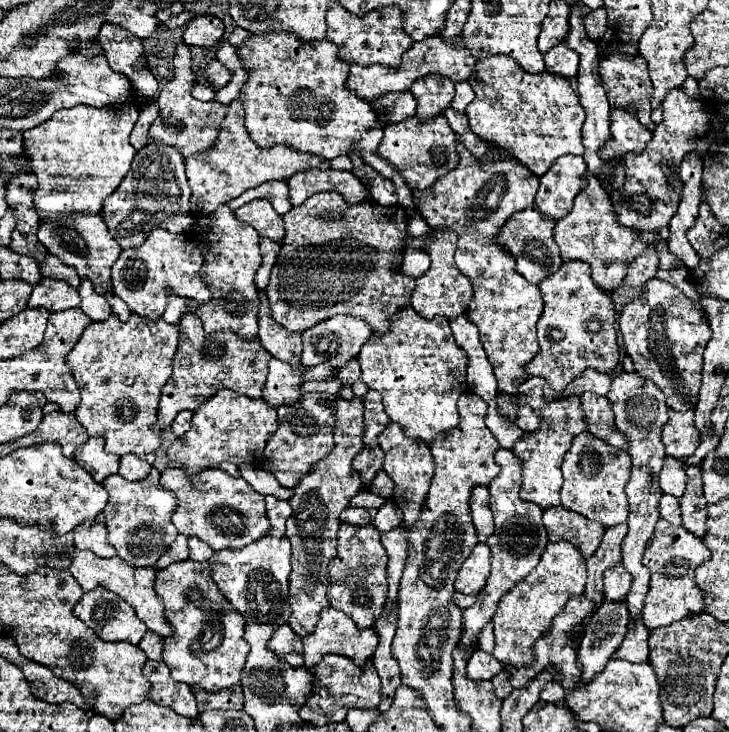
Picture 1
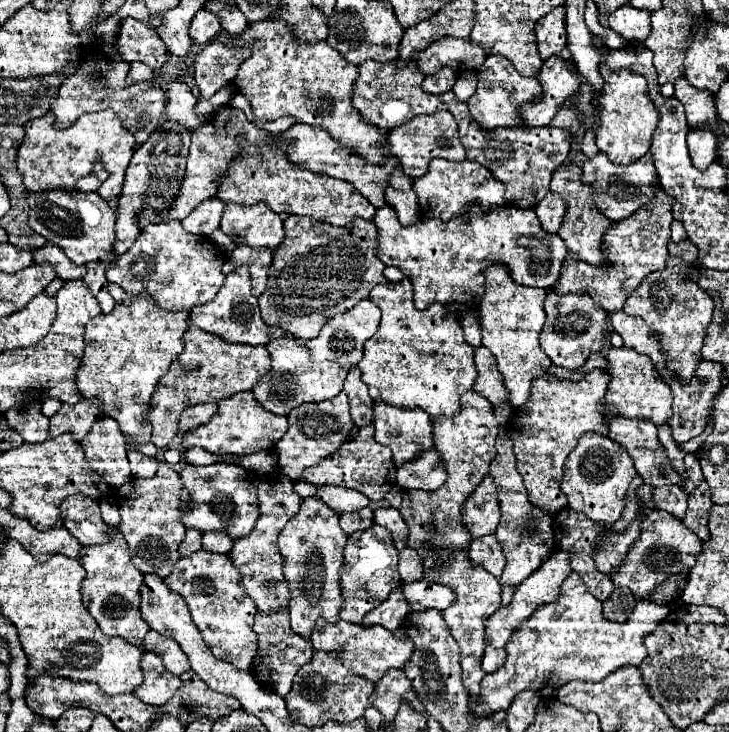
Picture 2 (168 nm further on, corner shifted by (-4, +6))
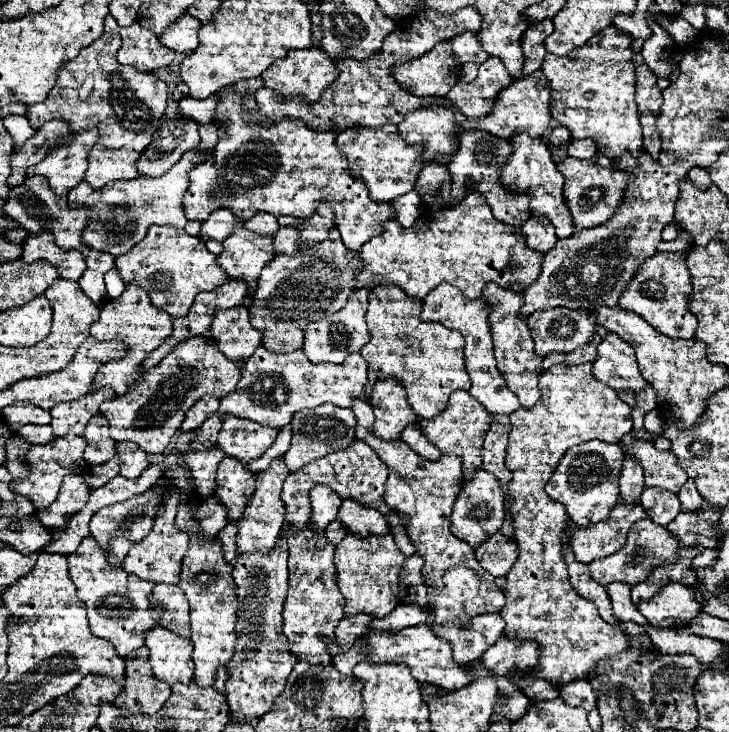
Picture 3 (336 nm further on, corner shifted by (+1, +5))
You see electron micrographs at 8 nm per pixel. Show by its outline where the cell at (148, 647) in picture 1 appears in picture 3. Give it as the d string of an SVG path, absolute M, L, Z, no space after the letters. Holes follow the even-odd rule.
M154 627L146 635L146 647L150 649L150 665L158 679L168 685L188 685L194 675L192 641L172 633L166 627Z

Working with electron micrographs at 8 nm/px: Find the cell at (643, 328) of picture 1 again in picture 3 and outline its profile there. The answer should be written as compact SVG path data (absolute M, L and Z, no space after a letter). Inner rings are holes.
M656 253L654 257L646 259L618 301L622 309L638 313L670 339L692 339L696 329L696 317L688 311L688 295L692 293L692 287L684 259L686 257L682 253Z

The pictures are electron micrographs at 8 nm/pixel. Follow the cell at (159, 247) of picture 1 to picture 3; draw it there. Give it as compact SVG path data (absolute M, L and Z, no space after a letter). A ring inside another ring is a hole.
M174 225L150 227L146 237L132 247L128 255L116 259L116 267L126 283L138 281L148 291L154 305L166 311L172 319L188 315L190 305L200 291L212 291L230 281L230 277L218 267L216 255L212 255L198 237L192 237Z

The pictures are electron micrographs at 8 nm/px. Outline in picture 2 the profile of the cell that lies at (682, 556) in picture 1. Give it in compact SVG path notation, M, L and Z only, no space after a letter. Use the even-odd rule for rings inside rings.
M655 510L641 522L641 536L633 544L633 550L629 552L629 558L625 560L625 566L617 570L617 574L611 574L611 580L615 586L627 586L637 598L651 600L657 586L661 586L669 576L691 572L695 566L697 554L701 554L703 542L683 526L681 520L671 518L671 514Z

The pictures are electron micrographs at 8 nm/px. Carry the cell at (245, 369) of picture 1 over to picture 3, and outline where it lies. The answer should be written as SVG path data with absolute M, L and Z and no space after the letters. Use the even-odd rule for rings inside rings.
M204 337L186 339L168 353L158 367L152 367L140 375L130 387L128 393L104 401L100 405L100 415L108 419L110 435L114 441L134 441L146 453L158 455L164 453L170 445L172 437L180 431L180 423L184 421L186 411L202 397L216 395L224 397L234 391L240 379L242 365L232 363L224 355L220 355L216 341L204 343Z

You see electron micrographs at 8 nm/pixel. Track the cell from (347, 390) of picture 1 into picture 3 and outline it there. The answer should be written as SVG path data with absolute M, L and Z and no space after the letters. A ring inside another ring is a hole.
M356 399L352 411L356 413L358 425L356 425L356 439L368 443L376 455L388 465L388 481L386 481L386 493L384 493L384 501L386 505L400 513L400 515L408 515L408 523L406 523L406 535L412 541L412 545L416 547L416 553L424 557L424 581L428 585L428 597L434 599L434 617L438 623L446 623L448 619L460 619L462 623L468 623L472 617L483 613L498 613L502 609L504 603L504 593L496 587L494 577L488 575L486 571L478 571L480 579L482 579L482 593L484 595L476 595L470 603L446 603L444 599L444 585L442 585L442 577L446 573L448 567L452 565L474 565L474 549L460 541L458 537L454 537L450 533L450 513L452 513L452 505L462 489L462 459L456 455L440 455L438 461L428 461L420 455L416 455L408 445L404 445L402 441L384 441L376 435L372 435L372 407L362 401Z

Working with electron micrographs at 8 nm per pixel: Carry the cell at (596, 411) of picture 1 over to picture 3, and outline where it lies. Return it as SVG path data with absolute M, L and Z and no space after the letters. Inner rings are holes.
M632 433L624 435L624 451L632 451L644 467L644 477L648 487L662 487L678 493L688 481L686 471L678 465L678 459L670 451L658 451L654 443L632 439Z

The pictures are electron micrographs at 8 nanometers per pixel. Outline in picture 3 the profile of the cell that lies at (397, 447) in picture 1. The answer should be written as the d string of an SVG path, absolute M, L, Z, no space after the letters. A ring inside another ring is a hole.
M378 379L372 387L372 399L370 405L374 407L374 435L390 441L390 439L400 439L400 433L408 423L414 423L418 417L408 407L406 401L406 391L400 385L400 379Z

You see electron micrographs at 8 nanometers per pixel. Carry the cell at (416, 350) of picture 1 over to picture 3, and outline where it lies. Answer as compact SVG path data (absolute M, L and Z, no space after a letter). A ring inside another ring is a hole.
M376 287L376 291L370 293L366 323L370 341L360 353L368 369L374 371L378 379L396 375L408 393L408 405L420 419L440 415L454 391L470 387L464 363L464 337L460 331L446 329L440 323L420 321L420 301L408 299L400 287Z

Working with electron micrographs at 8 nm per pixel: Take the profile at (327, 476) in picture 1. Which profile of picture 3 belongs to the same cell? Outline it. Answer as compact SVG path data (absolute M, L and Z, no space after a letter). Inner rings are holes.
M310 525L300 529L296 535L288 535L288 531L282 531L282 535L288 537L288 571L290 571L290 589L284 603L284 635L290 643L290 653L296 655L300 661L308 661L312 665L328 665L332 661L330 651L324 643L326 639L334 639L334 629L338 627L340 619L344 617L344 595L340 593L336 585L336 567L334 567L334 547L324 539L322 533L314 533Z

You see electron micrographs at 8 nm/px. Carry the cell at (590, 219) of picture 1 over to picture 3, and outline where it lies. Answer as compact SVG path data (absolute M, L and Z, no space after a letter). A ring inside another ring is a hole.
M518 131L516 135L510 137L512 143L512 153L508 155L508 161L500 169L500 183L504 189L512 193L528 193L530 199L530 213L534 217L546 217L556 229L556 237L564 239L574 233L572 227L572 217L568 215L568 207L564 205L562 197L562 185L564 177L556 169L556 163L552 161L550 149L544 143L544 139L532 139L528 133Z

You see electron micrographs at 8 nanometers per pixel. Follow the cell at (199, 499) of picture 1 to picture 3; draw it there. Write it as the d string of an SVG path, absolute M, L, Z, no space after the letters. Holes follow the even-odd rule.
M224 457L218 465L216 483L218 483L216 497L228 509L230 523L236 523L236 519L240 519L240 513L244 513L244 505L254 493L256 477L238 459Z

